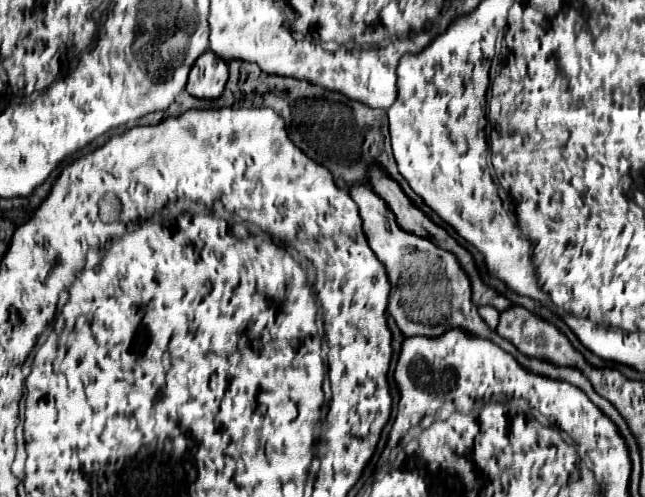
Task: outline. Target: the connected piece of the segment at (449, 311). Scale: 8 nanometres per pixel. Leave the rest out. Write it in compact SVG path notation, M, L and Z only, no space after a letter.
M355 186L355 188L351 188L351 198L359 206L369 246L377 254L377 258L385 264L389 280L391 280L391 300L389 300L387 310L395 318L397 326L401 328L401 332L407 338L409 336L441 336L441 332L447 332L449 328L461 328L479 338L493 340L501 350L509 352L529 372L539 374L539 376L549 376L551 380L565 380L565 382L573 384L575 388L583 390L601 412L613 412L613 404L609 404L605 398L597 396L597 392L593 390L589 380L577 368L561 368L561 366L553 366L549 362L529 360L511 342L501 338L497 332L489 330L489 326L479 316L477 306L471 302L469 278L465 276L465 272L461 270L459 262L455 260L455 256L451 252L437 248L427 238L419 238L415 234L401 230L393 218L393 212L389 210L389 206L371 188Z

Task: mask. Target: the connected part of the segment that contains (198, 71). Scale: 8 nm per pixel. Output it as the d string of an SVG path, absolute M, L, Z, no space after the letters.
M207 50L203 56L199 56L199 60L193 64L189 72L187 92L195 98L215 100L223 94L227 78L229 78L227 64L211 50Z

